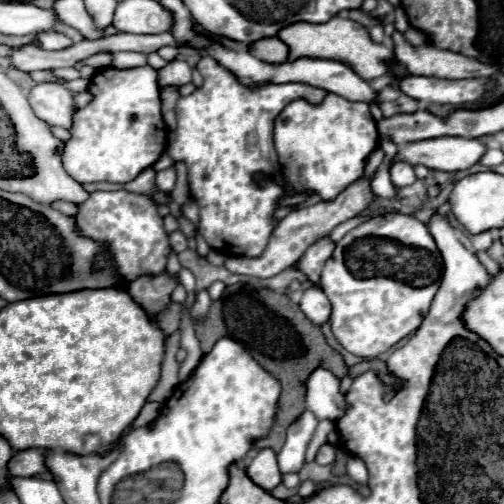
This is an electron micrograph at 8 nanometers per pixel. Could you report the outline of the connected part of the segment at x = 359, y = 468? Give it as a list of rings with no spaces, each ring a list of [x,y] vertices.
[[[352,455],[352,457],[348,459],[348,463],[346,463],[346,473],[348,473],[354,481],[358,481],[358,483],[366,483],[366,481],[368,481],[368,469],[366,469],[364,461],[362,461],[360,457],[356,457],[356,455]]]

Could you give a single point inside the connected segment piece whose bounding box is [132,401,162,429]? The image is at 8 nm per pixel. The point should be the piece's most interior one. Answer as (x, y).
(149, 412)

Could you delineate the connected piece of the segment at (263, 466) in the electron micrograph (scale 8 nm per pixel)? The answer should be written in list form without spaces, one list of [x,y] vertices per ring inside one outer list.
[[[262,449],[246,467],[246,473],[264,491],[272,491],[282,481],[282,473],[278,471],[276,463],[276,453],[272,449]]]

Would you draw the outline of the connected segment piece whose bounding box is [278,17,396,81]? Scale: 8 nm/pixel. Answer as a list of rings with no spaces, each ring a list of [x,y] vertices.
[[[332,17],[328,23],[294,23],[290,27],[284,27],[278,37],[290,47],[290,61],[310,57],[310,59],[332,59],[346,63],[352,67],[362,79],[370,81],[376,77],[382,77],[390,73],[396,67],[396,57],[392,47],[386,47],[384,43],[374,43],[368,35],[368,29],[352,19]]]

